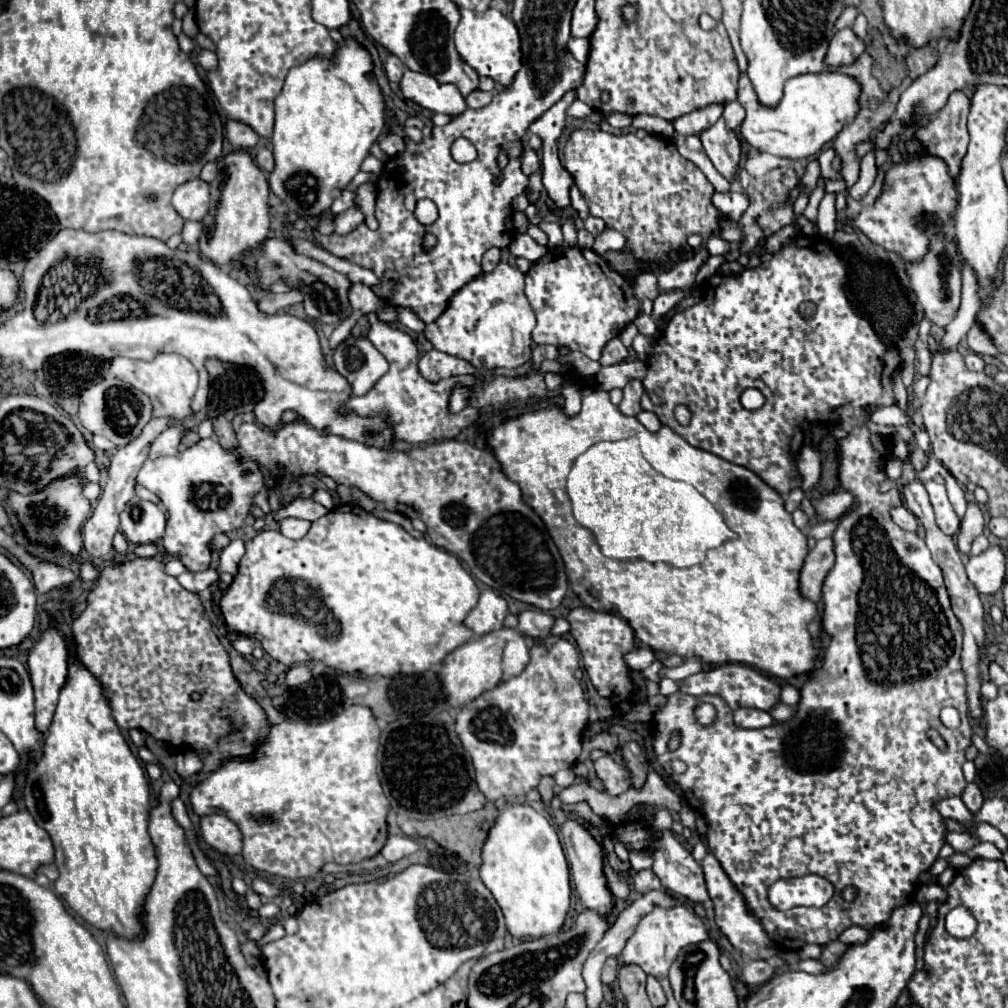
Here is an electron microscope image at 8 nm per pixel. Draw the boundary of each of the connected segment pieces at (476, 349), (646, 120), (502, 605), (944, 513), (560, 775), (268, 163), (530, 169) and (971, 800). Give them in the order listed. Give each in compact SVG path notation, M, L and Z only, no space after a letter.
M502 260L490 274L482 274L476 280L468 282L462 290L458 290L452 300L448 302L446 312L432 324L426 326L424 336L432 342L432 346L436 350L442 350L450 356L468 360L470 364L474 364L476 368L520 368L530 360L530 352L532 352L532 338L530 332L536 326L536 318L534 312L530 308L530 302L524 294L524 274L516 268L510 266L506 260Z
M638 114L634 116L634 122L632 126L638 130L646 130L648 134L652 136L660 136L660 138L670 138L674 134L674 126L672 122L664 120L664 118L658 118L658 116L650 116L650 114Z
M484 590L480 594L478 604L472 608L472 612L466 616L464 626L470 628L476 636L494 632L502 628L504 616L508 614L508 604L504 598L494 594L492 590Z
M928 482L926 484L926 490L930 494L930 502L934 506L934 514L936 514L936 524L938 528L948 534L948 536L954 536L958 534L960 530L960 518L956 516L948 496L946 496L946 488L942 484L936 484L936 482Z
M570 768L560 770L553 777L556 785L563 788L572 785L576 779L574 772Z
M262 148L256 154L256 164L264 170L264 172L272 172L274 170L274 156L270 148Z
M524 148L524 154L522 154L522 172L526 176L534 174L540 170L540 158L536 156L536 152L532 148Z
M975 782L968 783L964 794L962 794L962 802L966 804L966 808L972 812L978 812L982 806L982 800L984 798L982 798L982 792L978 785Z

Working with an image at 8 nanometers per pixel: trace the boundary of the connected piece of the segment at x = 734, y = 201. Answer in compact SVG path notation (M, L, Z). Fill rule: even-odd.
M716 192L714 198L712 198L714 206L720 210L720 216L722 218L730 218L732 222L738 222L742 212L748 208L748 196L744 192L726 192L726 194L720 194Z

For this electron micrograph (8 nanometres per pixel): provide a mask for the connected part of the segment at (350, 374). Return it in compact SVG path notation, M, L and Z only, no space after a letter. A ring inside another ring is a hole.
M350 336L334 350L334 368L348 380L352 396L364 396L388 372L388 362L366 338Z

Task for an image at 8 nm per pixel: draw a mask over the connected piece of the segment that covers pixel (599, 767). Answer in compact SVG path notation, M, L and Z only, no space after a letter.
M610 756L598 758L594 762L594 768L596 768L596 776L602 780L604 790L608 794L618 796L630 788L630 774L618 762L614 762Z

